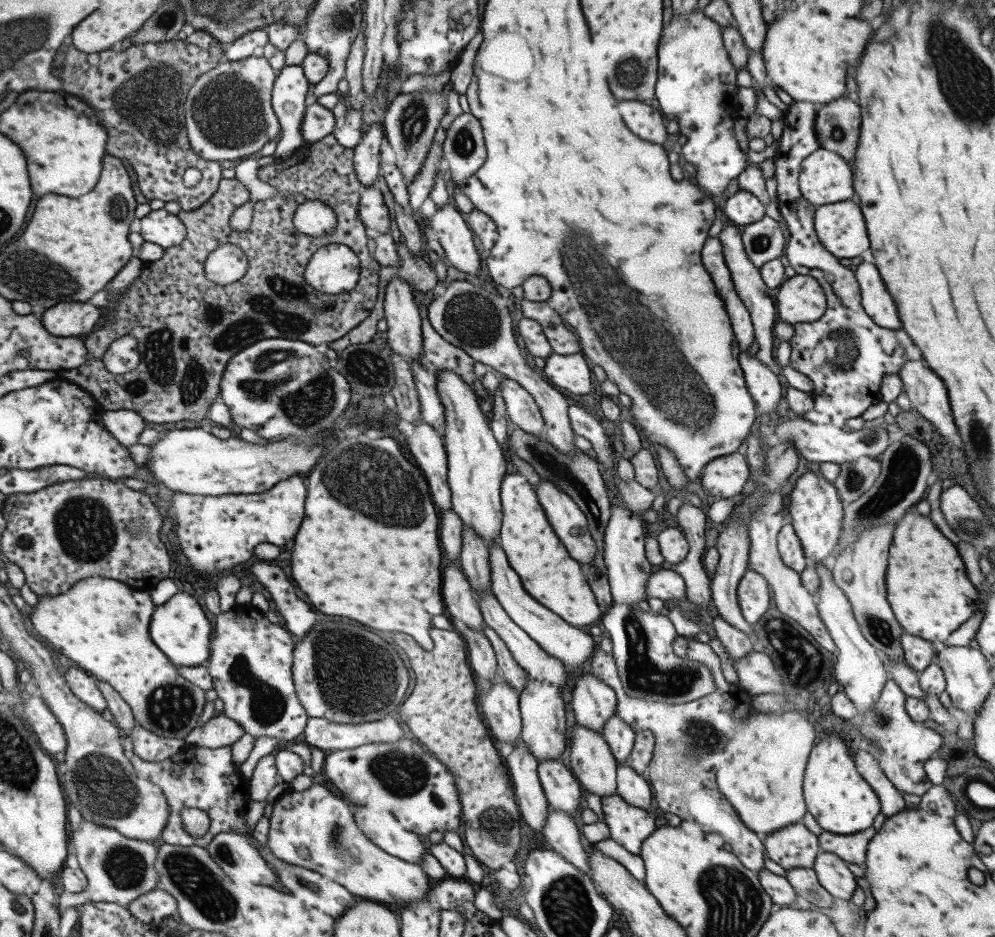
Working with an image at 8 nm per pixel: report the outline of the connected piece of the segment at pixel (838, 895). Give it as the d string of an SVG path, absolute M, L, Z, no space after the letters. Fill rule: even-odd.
M820 851L813 864L819 883L834 899L850 900L856 890L856 877L848 864L832 852Z

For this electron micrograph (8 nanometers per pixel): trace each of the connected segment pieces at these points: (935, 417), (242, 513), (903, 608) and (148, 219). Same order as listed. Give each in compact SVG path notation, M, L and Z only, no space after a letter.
M907 360L898 375L903 382L903 392L914 403L914 409L934 424L942 436L958 440L959 430L944 381L924 360Z
M292 475L286 480L277 482L272 488L259 493L204 496L174 492L169 514L178 524L176 534L182 552L187 556L190 566L204 580L209 580L209 576L212 574L252 558L254 548L260 542L270 542L274 546L282 546L290 538L294 538L294 534L298 532L298 526L304 518L304 500L306 500L306 486L304 486L302 478Z
M908 512L894 530L886 570L886 596L898 622L908 634L943 645L978 608L978 592L970 584L954 544L930 518L912 512Z
M165 208L152 210L150 214L140 219L140 233L145 242L162 246L165 250L179 246L186 238L184 223L174 214L169 214Z

